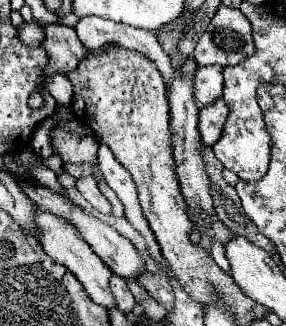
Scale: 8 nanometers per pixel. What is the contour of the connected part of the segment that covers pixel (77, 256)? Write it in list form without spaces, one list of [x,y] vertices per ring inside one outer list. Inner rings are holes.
[[[37,207],[35,213],[35,223],[39,229],[37,241],[41,243],[41,247],[45,249],[45,253],[49,257],[53,257],[57,263],[65,265],[83,285],[83,289],[87,291],[87,295],[97,303],[103,305],[105,309],[115,309],[115,297],[109,291],[109,279],[111,279],[111,269],[107,269],[107,265],[103,265],[103,261],[99,261],[99,257],[95,255],[95,251],[91,251],[91,247],[79,237],[79,233],[75,229],[71,229],[69,223],[65,223],[63,219],[51,215],[49,211],[43,211]]]

